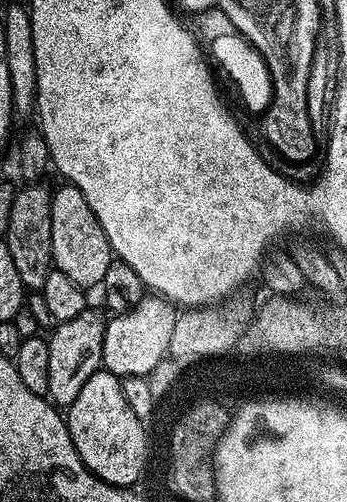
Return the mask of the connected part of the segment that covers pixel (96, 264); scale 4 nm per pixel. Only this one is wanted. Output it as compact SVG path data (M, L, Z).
M63 183L63 188L54 188L50 198L52 210L52 264L72 283L83 290L90 290L93 284L102 284L104 274L112 259L110 244L92 212L92 206L75 184Z

